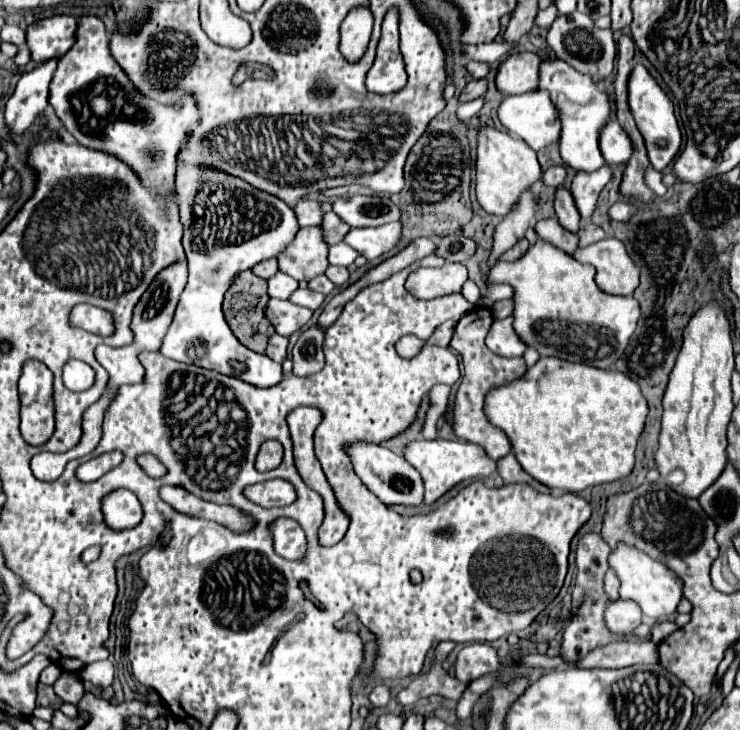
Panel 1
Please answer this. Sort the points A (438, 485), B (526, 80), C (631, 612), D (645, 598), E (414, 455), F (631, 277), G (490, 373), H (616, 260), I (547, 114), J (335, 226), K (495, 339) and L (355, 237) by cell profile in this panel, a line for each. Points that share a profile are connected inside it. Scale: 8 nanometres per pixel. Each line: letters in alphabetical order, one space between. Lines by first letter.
A E
B
C
D
F H
G
I
J
K
L

